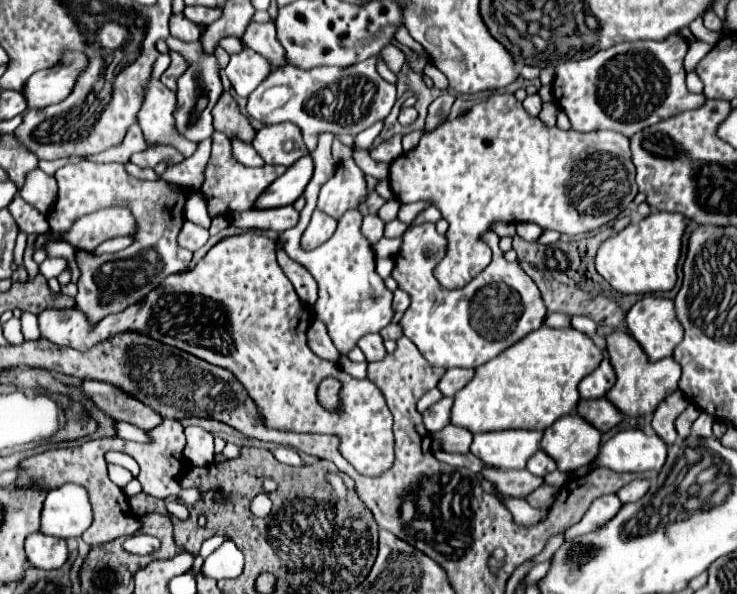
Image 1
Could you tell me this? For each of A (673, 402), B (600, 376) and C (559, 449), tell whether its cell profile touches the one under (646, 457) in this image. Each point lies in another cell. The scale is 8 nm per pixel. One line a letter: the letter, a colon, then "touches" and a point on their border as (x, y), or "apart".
A: touches (659, 437)
B: apart
C: touches (597, 455)

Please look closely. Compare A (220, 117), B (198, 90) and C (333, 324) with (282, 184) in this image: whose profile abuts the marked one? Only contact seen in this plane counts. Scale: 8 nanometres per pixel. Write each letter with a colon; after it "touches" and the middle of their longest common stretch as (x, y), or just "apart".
A: apart
B: apart
C: touches (311, 174)

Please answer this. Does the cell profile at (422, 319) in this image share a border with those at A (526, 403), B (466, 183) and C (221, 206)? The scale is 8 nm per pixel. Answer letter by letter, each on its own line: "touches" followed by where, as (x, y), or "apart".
A: touches (510, 347)
B: touches (475, 276)
C: apart

